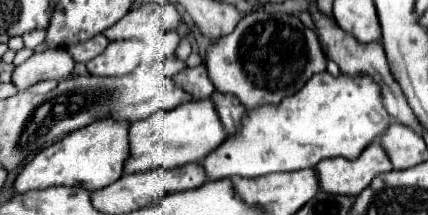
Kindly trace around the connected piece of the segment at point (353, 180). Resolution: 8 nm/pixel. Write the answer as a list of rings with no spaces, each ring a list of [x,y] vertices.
[[[374,140],[358,160],[328,158],[316,166],[320,172],[320,190],[348,196],[358,196],[378,174],[390,172],[392,168],[388,154],[378,140]]]

